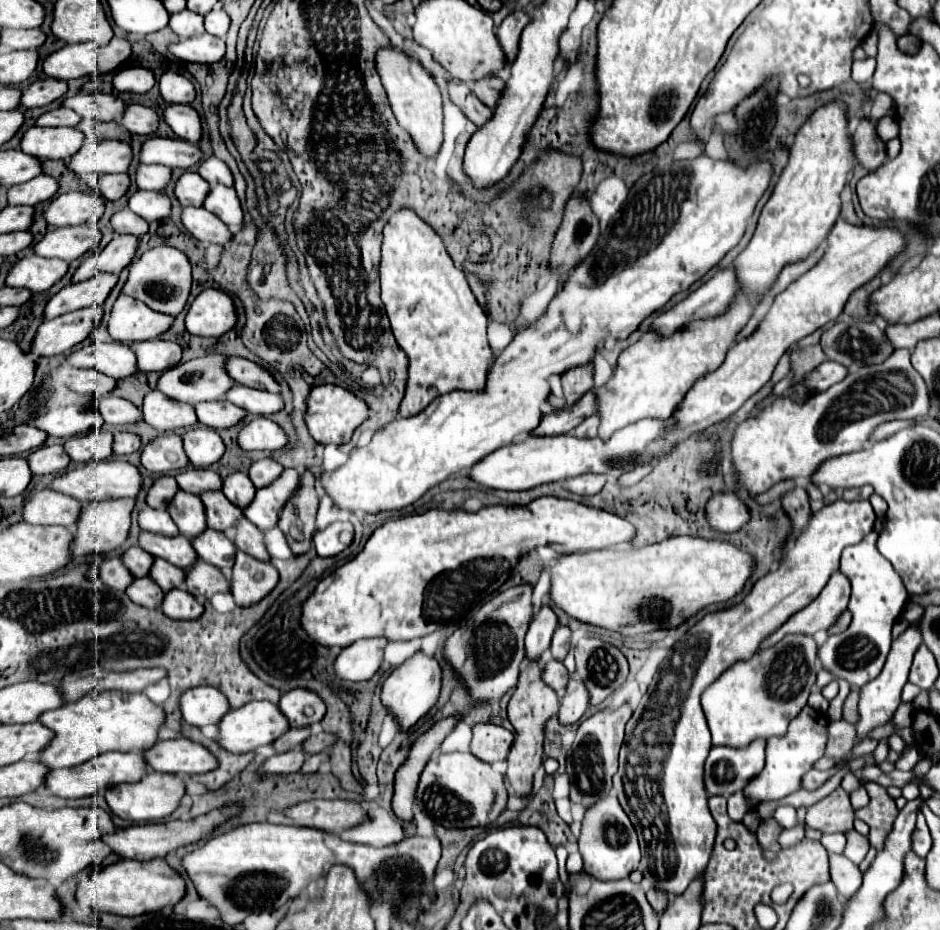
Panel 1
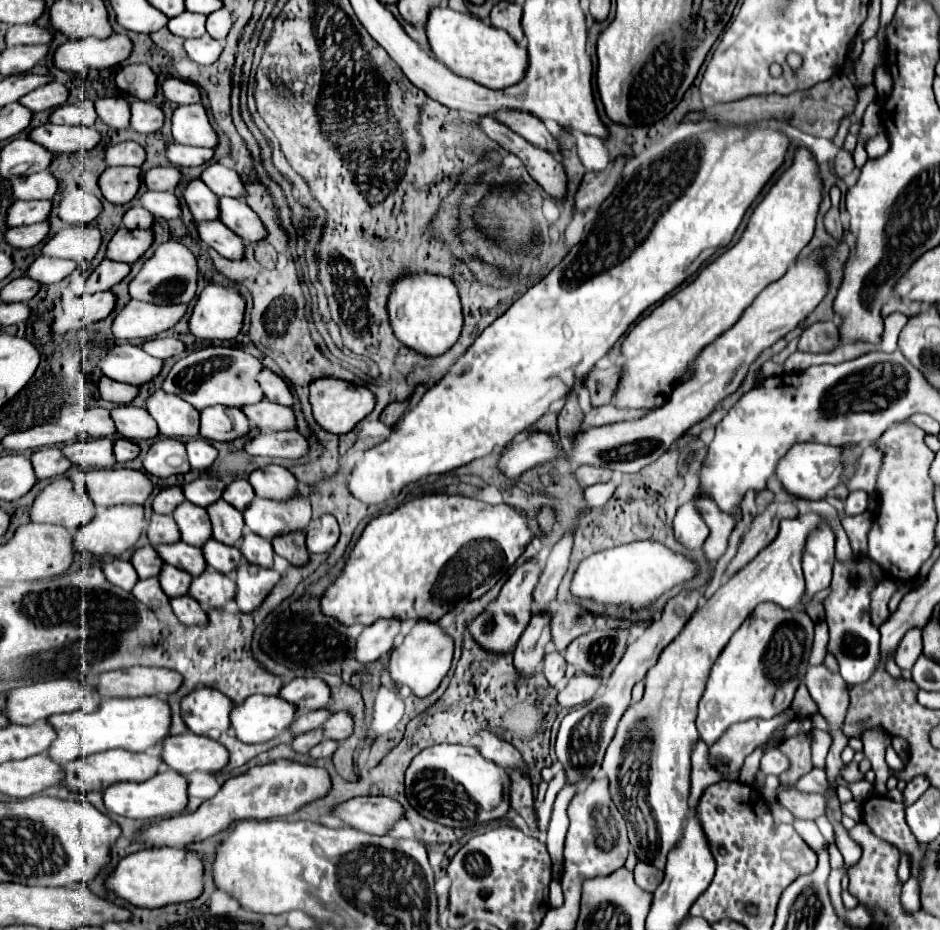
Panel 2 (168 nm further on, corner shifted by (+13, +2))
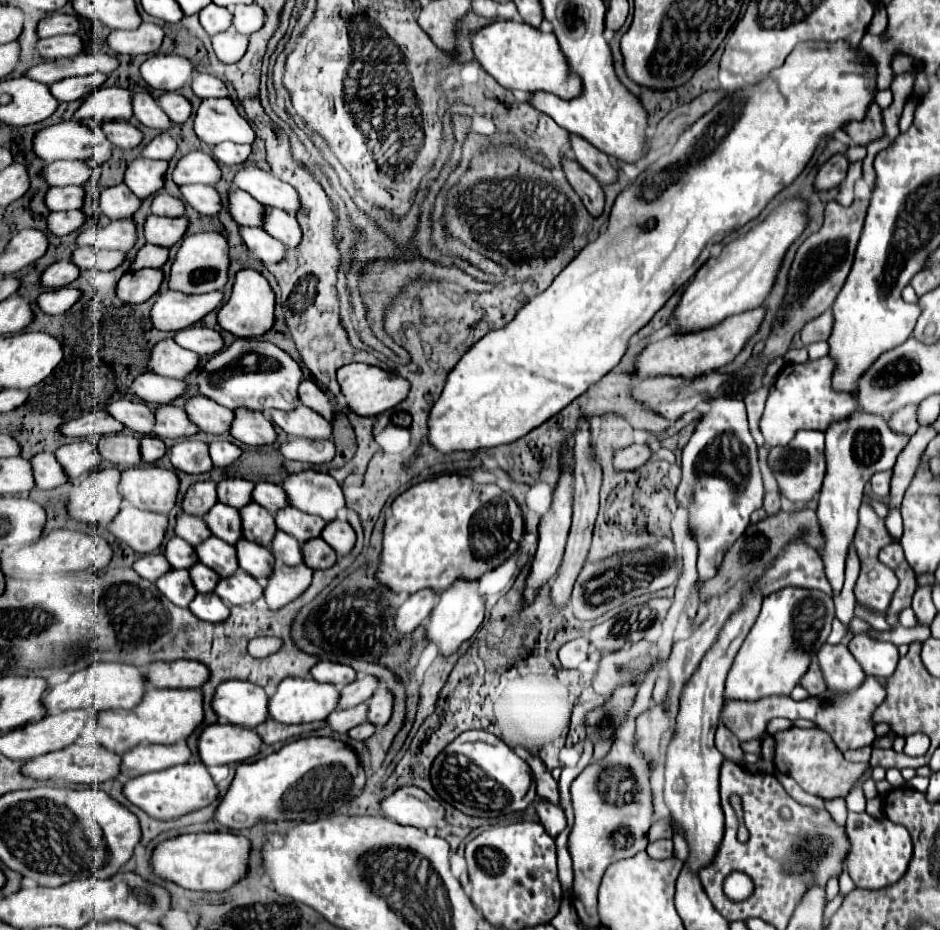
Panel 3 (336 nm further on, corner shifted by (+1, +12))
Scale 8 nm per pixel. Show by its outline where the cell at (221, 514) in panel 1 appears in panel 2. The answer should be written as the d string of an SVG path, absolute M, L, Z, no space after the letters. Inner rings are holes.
M218 500L216 504L210 504L206 508L210 522L212 522L212 536L220 540L222 544L236 544L236 540L242 536L244 520L242 512L232 508L228 502Z

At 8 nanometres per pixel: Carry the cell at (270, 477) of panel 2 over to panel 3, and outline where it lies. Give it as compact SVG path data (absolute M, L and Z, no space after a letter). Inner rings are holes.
M314 470L292 474L284 480L286 490L294 508L324 518L326 522L336 520L338 512L346 508L340 484L330 476Z

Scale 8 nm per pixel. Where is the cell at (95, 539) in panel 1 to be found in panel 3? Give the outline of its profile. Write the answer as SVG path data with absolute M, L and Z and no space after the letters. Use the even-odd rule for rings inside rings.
M126 504L120 514L110 522L108 530L136 552L150 554L158 550L164 542L168 530L168 516L144 512Z

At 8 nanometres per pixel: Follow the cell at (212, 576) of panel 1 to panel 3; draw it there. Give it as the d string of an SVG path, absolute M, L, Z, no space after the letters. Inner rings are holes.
M238 570L230 578L222 578L214 590L226 606L244 606L254 604L264 596L264 588L244 570Z

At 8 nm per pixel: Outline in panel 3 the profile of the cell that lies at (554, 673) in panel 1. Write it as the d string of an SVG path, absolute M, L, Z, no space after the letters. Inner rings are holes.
M580 636L580 638L564 644L560 648L558 656L560 656L560 662L564 668L578 668L578 664L588 658L588 652L590 652L590 642L586 636Z

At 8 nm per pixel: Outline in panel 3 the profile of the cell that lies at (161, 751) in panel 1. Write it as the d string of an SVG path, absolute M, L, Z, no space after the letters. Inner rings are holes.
M212 724L200 734L198 748L206 766L244 762L260 752L260 736L252 728L236 724Z

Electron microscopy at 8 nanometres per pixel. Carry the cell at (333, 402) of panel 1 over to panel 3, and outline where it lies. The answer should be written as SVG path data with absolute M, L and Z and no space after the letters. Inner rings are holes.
M346 364L346 366L342 366L338 370L338 382L340 382L342 394L346 396L350 408L360 416L378 416L378 414L398 406L410 394L410 382L406 382L398 374L392 374L388 370L382 370L382 368L370 366L370 364Z

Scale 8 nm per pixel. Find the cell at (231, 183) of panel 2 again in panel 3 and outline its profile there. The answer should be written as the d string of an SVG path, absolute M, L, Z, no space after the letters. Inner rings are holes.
M242 166L234 182L240 190L246 190L252 198L256 198L266 206L286 210L292 216L300 210L300 196L296 194L296 190L290 184L282 182L280 178L272 176L270 172Z

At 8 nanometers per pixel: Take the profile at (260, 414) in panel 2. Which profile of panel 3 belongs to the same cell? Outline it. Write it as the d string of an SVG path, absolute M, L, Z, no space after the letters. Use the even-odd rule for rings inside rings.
M298 406L292 412L272 410L272 420L290 436L324 438L324 440L332 438L332 424L306 406Z

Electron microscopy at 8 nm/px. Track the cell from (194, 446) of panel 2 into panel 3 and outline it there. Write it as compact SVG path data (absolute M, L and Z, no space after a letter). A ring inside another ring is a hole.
M216 440L210 444L210 456L212 456L212 462L214 466L218 468L226 468L230 466L234 460L238 460L242 454L242 448L232 444L232 442L226 442L226 440Z

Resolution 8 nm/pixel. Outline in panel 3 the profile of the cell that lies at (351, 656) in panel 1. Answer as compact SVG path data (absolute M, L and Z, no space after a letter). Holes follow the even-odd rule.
M418 590L416 594L412 594L396 612L394 618L394 626L400 634L408 634L414 628L418 628L428 614L432 612L432 606L436 606L438 594L434 590Z

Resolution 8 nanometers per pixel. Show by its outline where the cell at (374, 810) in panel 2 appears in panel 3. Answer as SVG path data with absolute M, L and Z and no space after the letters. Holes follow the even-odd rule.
M404 786L396 790L394 794L386 796L382 800L384 816L404 824L404 826L416 826L416 828L432 828L436 822L444 820L444 806L436 802L432 796L428 796L424 790L416 786Z

